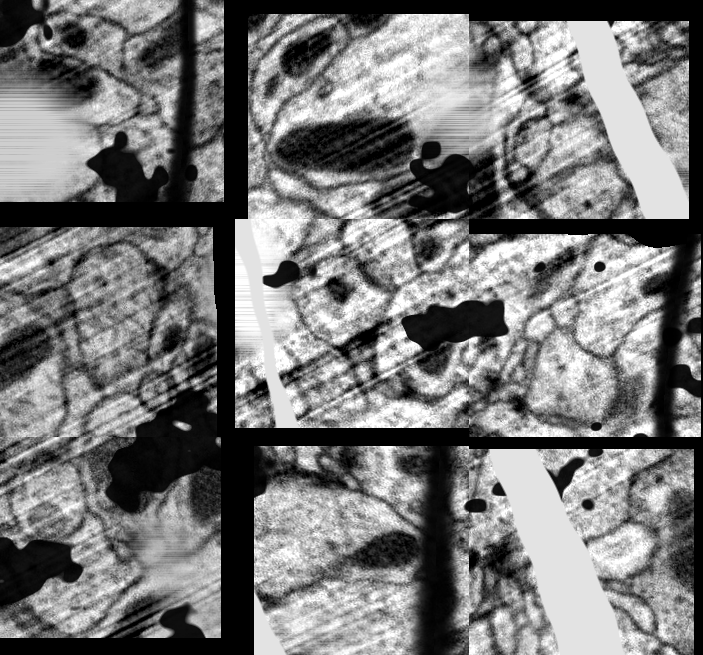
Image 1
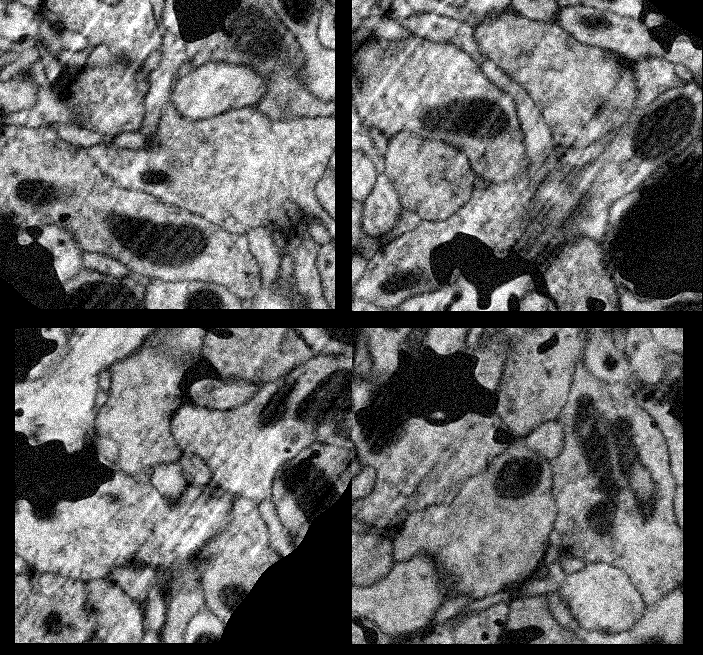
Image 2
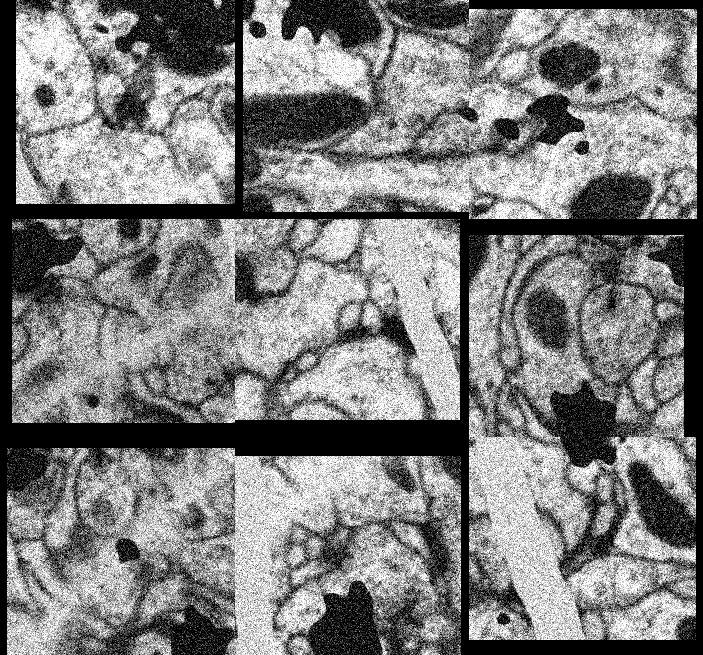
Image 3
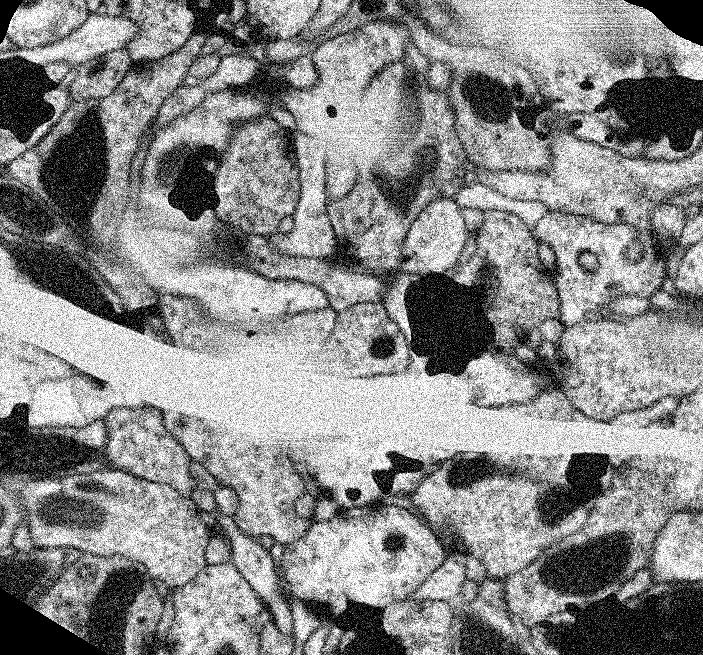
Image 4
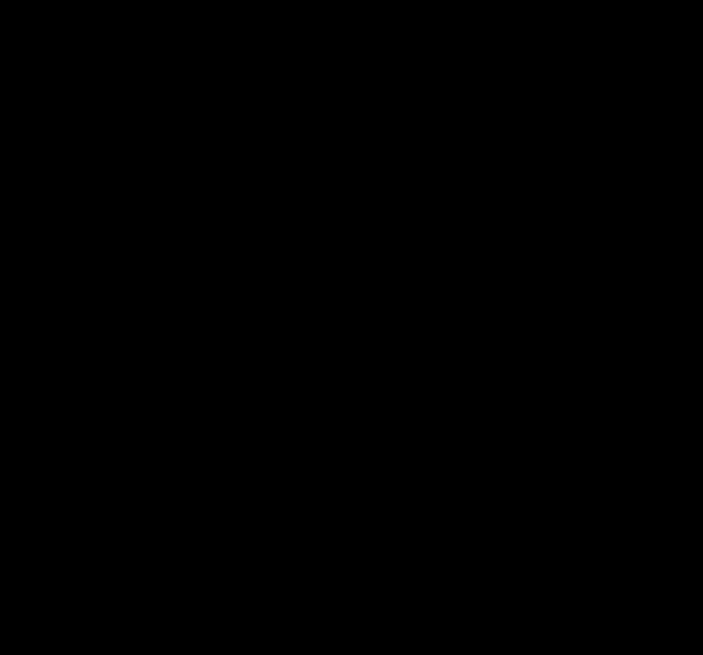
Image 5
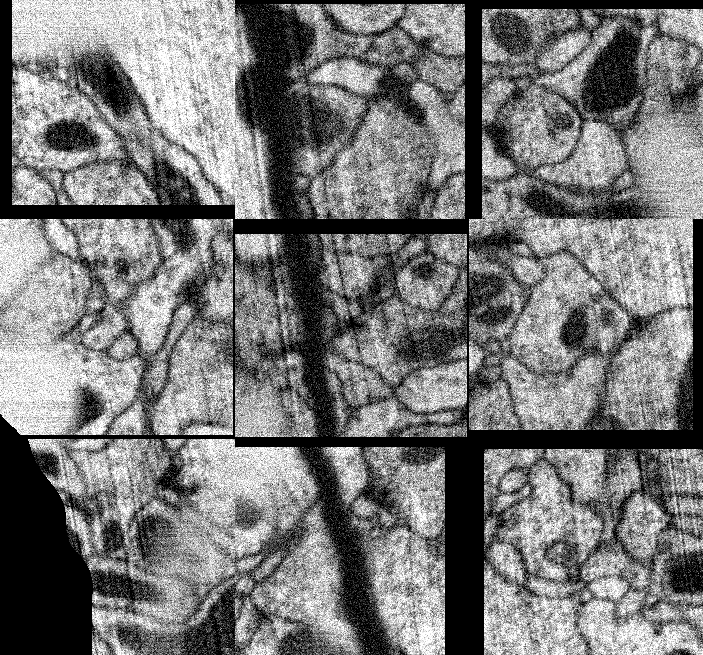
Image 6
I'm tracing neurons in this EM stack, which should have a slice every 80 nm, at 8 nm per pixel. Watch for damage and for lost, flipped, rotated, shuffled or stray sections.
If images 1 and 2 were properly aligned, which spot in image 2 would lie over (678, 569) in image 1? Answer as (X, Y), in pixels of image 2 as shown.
(229, 45)

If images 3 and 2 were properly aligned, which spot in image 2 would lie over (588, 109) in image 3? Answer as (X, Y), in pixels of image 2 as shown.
(475, 460)

